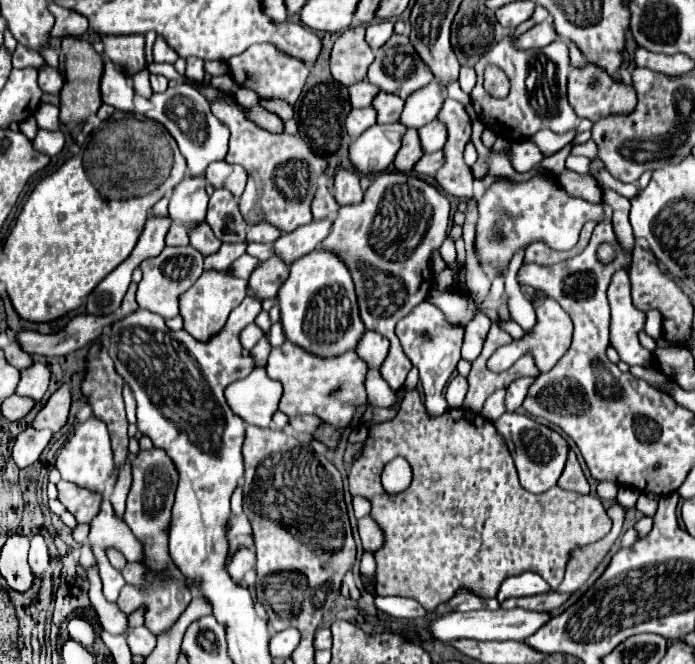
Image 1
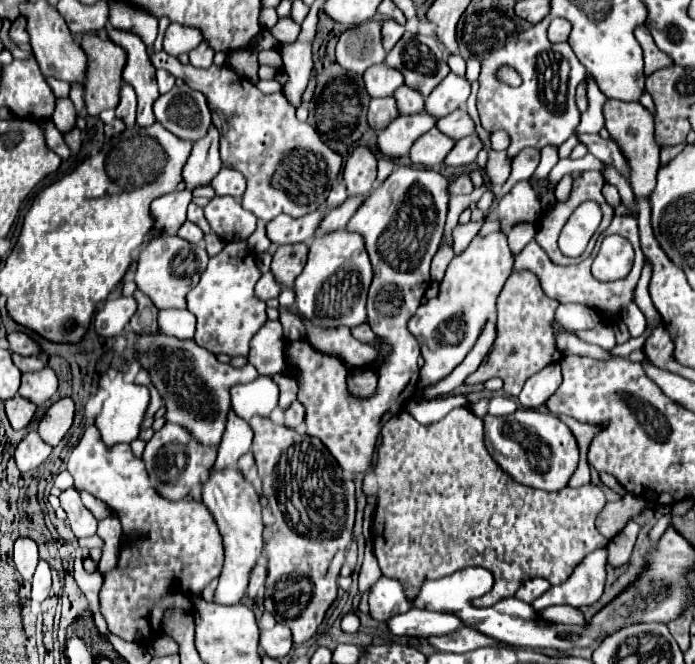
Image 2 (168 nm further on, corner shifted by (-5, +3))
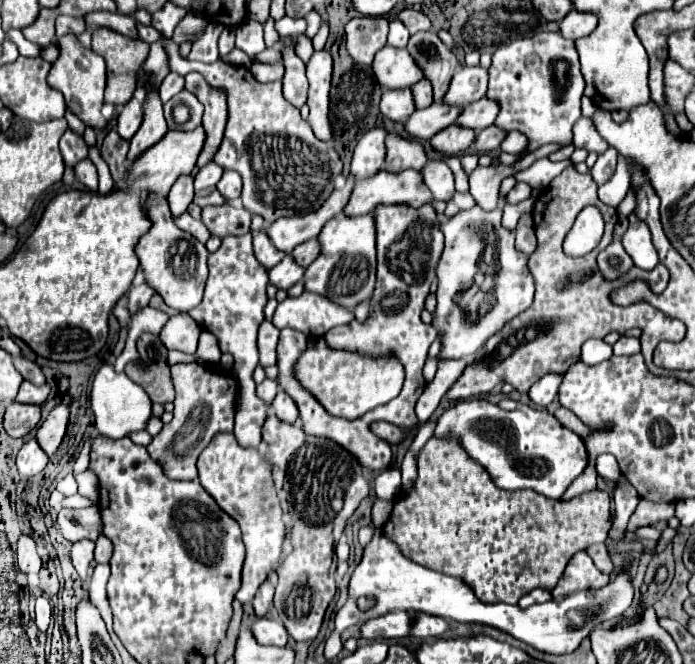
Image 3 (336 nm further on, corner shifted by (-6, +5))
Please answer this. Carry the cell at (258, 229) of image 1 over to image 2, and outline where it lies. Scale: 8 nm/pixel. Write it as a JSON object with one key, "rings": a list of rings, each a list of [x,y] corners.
{"rings":[[[321,206],[319,210],[303,216],[303,218],[291,218],[291,216],[277,216],[271,222],[267,222],[265,230],[267,230],[267,238],[273,244],[297,244],[297,242],[305,242],[307,238],[311,238],[317,230],[317,224],[321,222],[325,214],[325,206]]]}

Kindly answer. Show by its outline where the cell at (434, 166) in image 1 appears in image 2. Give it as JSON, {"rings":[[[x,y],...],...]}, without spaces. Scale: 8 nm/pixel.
{"rings":[[[471,134],[467,138],[461,138],[455,142],[455,146],[451,148],[449,156],[445,156],[443,164],[445,166],[465,166],[465,164],[471,164],[475,162],[477,158],[477,152],[483,148],[481,140],[477,138],[477,134]]]}

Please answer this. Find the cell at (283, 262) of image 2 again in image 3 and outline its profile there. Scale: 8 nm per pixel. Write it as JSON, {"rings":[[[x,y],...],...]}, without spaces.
{"rings":[[[310,240],[310,242],[304,242],[300,246],[296,246],[296,250],[292,252],[294,260],[300,264],[300,266],[310,266],[310,262],[314,262],[320,254],[320,246],[318,246],[318,240]]]}

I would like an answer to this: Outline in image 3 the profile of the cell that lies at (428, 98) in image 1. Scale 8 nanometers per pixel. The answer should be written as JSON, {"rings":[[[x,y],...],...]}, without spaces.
{"rings":[[[458,62],[455,68],[454,78],[450,82],[450,88],[444,96],[446,104],[470,104],[486,96],[488,90],[488,70],[482,66],[468,68]]]}

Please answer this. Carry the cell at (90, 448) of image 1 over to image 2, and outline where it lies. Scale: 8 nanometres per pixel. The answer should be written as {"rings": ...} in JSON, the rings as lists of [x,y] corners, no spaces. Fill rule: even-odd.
{"rings":[[[95,424],[85,428],[81,440],[71,450],[67,470],[73,476],[77,490],[85,490],[85,492],[93,494],[95,498],[103,500],[105,504],[109,504],[111,510],[119,512],[123,532],[137,536],[133,540],[123,540],[123,548],[121,548],[117,566],[105,574],[105,582],[101,588],[101,614],[105,616],[109,630],[113,634],[121,636],[127,642],[135,642],[135,638],[141,636],[141,640],[143,640],[141,644],[149,644],[161,632],[161,618],[163,618],[165,610],[181,608],[185,612],[193,612],[193,604],[191,604],[191,598],[187,596],[187,592],[201,594],[205,584],[209,584],[213,578],[217,578],[221,574],[223,544],[221,544],[221,534],[217,530],[217,524],[211,518],[211,514],[205,510],[205,506],[201,502],[195,502],[189,496],[179,502],[169,502],[169,500],[161,498],[147,482],[149,478],[145,472],[145,462],[141,458],[133,456],[129,444],[115,444],[113,448],[109,448],[101,440]],[[175,580],[181,584],[181,588],[183,588],[181,592],[171,590],[171,582],[175,582]]]}

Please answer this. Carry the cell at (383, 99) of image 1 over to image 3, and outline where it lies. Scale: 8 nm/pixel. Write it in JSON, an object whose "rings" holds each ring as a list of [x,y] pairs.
{"rings":[[[420,80],[412,86],[416,108],[428,108],[432,104],[432,86],[430,80]]]}

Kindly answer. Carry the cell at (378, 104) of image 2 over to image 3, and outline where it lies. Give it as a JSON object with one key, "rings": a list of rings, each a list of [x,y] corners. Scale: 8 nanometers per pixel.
{"rings":[[[402,88],[402,90],[386,90],[382,94],[382,102],[380,102],[380,112],[390,118],[390,120],[398,120],[398,122],[406,122],[406,118],[410,118],[410,114],[416,110],[414,106],[414,96],[410,94],[410,88]]]}

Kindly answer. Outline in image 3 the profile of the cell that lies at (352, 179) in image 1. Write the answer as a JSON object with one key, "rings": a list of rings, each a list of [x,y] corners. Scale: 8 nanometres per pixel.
{"rings":[[[374,128],[360,138],[352,158],[352,174],[356,176],[356,180],[370,178],[378,170],[382,170],[386,158],[386,134],[388,132],[384,128]]]}

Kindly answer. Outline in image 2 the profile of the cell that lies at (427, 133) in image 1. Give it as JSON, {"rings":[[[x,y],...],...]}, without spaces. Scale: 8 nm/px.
{"rings":[[[461,108],[455,110],[455,112],[451,112],[451,114],[447,114],[447,116],[443,116],[443,118],[439,118],[437,120],[437,128],[441,132],[445,132],[453,140],[461,140],[461,138],[465,138],[465,136],[469,136],[469,134],[475,132],[473,120]]]}

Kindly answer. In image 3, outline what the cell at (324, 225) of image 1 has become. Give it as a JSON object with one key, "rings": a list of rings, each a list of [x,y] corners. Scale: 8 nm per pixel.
{"rings":[[[380,170],[376,176],[358,180],[354,186],[354,192],[350,196],[348,206],[344,208],[346,216],[360,216],[360,214],[370,214],[378,204],[408,204],[408,206],[424,206],[424,204],[434,204],[432,192],[424,184],[422,172],[418,170],[402,170],[398,174]]]}

